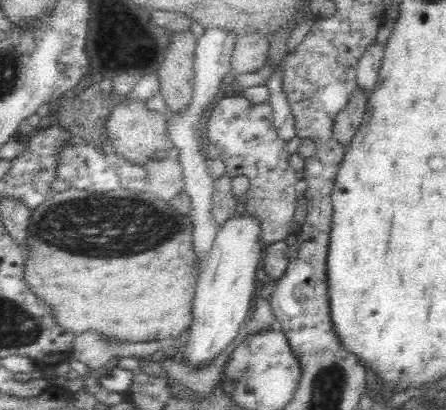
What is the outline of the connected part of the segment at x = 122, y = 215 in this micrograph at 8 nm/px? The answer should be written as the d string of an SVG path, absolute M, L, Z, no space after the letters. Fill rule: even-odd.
M118 187L112 192L93 193L72 188L59 192L49 197L43 204L39 204L35 210L31 211L31 222L29 222L28 230L28 249L23 250L25 283L27 287L35 293L37 299L42 300L53 309L53 316L56 318L57 324L75 335L87 330L94 330L107 338L114 338L115 340L128 340L129 342L151 342L160 341L164 338L173 338L178 343L183 340L190 324L193 320L192 304L196 292L196 282L198 279L200 256L193 252L192 243L193 221L191 221L191 214L179 215L179 212L171 208L171 204L156 198L149 192L140 191L132 192ZM119 230L129 230L129 235L121 235L113 238L113 234L117 234ZM164 240L171 240L171 244L161 244ZM125 254L123 260L107 260L105 256L119 256Z

